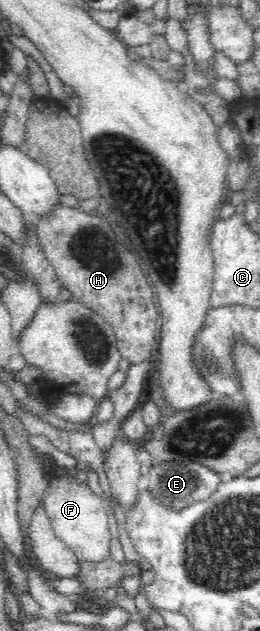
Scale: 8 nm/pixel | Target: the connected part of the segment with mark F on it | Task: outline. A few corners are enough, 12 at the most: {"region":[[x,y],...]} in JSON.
{"region":[[66,474],[41,501],[55,537],[99,563],[112,539],[109,497]]}

